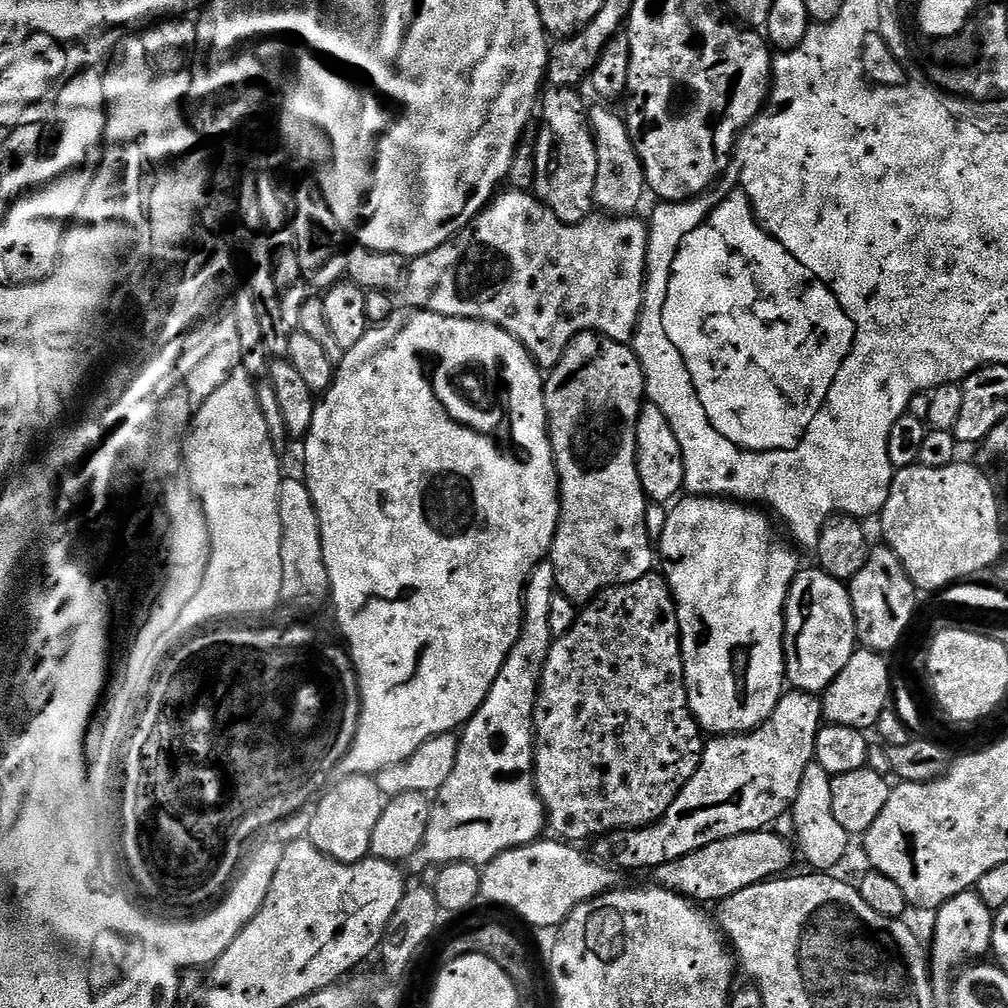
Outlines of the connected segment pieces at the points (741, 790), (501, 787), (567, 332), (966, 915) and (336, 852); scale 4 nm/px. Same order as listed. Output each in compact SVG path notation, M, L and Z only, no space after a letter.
M785 691L778 702L774 714L760 728L747 734L735 736L716 736L704 745L704 757L700 760L698 770L686 782L686 786L674 798L670 810L661 820L647 828L622 828L618 832L608 832L591 841L590 852L602 864L617 870L623 868L645 868L651 870L674 858L682 858L710 842L722 838L734 838L738 834L758 832L767 829L780 815L787 813L796 801L798 786L802 786L802 774L806 766L814 763L816 758L816 739L824 720L824 706L819 695L810 692Z
M551 562L539 564L532 572L532 577L528 579L528 586L524 589L524 623L520 626L520 636L514 642L514 646L510 650L510 654L506 658L506 662L502 666L502 670L498 674L498 678L494 682L494 686L490 690L490 694L486 698L486 702L482 702L482 706L472 719L464 725L459 733L460 749L458 750L458 762L454 762L454 774L450 774L450 778L446 778L446 782L440 788L438 799L432 806L432 817L428 823L426 830L426 838L420 843L419 850L406 861L407 871L414 876L420 876L426 868L430 866L439 867L454 862L470 862L471 864L485 865L489 864L494 858L498 858L501 852L506 852L510 848L521 848L527 844L533 844L534 841L541 839L546 832L546 811L543 801L536 792L536 773L534 765L536 762L536 734L534 731L534 721L536 719L536 695L540 692L540 679L544 674L544 667L548 662L548 655L554 643L554 637L550 630L550 602L558 595L556 586L556 571Z
M507 190L501 191L493 199L492 203L476 217L471 225L472 237L468 240L465 248L456 249L455 243L449 242L437 252L429 256L421 256L411 261L412 274L408 279L406 297L416 310L442 314L443 316L457 316L467 320L484 320L488 324L498 324L505 328L516 339L524 343L525 348L532 354L533 360L540 365L541 369L551 370L559 364L564 357L572 341L584 332L597 332L599 335L616 340L620 344L628 344L635 337L644 314L644 302L646 299L646 285L648 282L648 244L650 228L636 216L618 216L611 214L593 214L580 224L564 224L550 210L543 199L535 200L533 193L528 190Z
M969 890L950 898L950 902L935 909L934 916L936 933L932 936L932 944L930 940L932 988L936 991L937 1001L944 1002L953 991L957 973L973 962L983 961L991 953L994 909L986 906L984 899L975 890Z
M346 776L337 779L319 797L312 812L312 825L306 833L307 839L312 841L315 848L344 864L365 859L372 851L370 838L374 838L374 828L378 826L378 818L382 818L385 803L386 798L382 790L378 790L375 778Z

